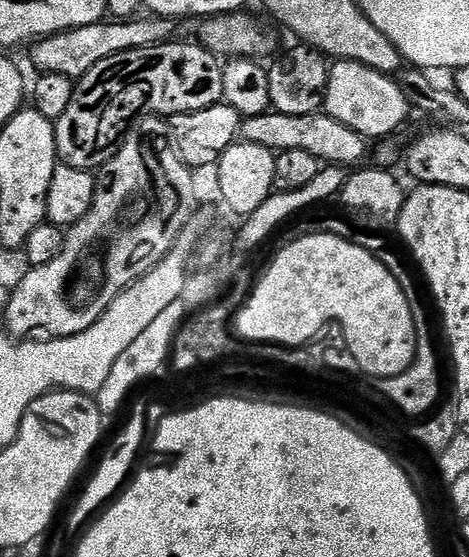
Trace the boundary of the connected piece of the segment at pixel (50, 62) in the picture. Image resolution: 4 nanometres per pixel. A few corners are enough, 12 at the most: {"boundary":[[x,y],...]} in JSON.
{"boundary":[[131,17],[39,38],[35,72],[77,81],[116,53],[175,38],[175,20]]}

